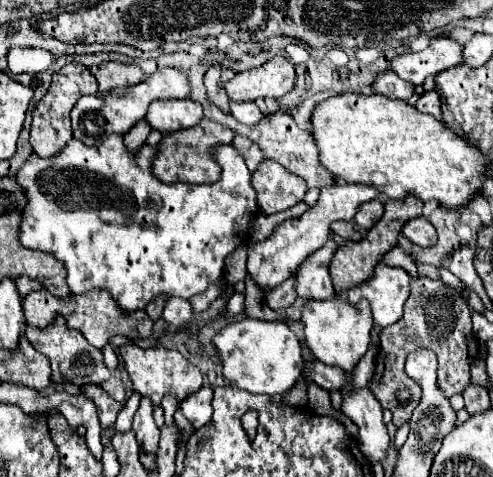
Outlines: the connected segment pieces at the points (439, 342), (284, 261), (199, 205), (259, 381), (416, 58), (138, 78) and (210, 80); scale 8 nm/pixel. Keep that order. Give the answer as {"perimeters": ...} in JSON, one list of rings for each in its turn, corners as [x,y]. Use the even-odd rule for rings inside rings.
{"perimeters":[[[[418,276],[412,280],[410,296],[404,304],[404,316],[382,330],[380,334],[380,352],[378,352],[378,374],[372,376],[370,390],[376,396],[376,400],[382,404],[382,408],[388,408],[392,412],[392,422],[400,428],[406,424],[412,416],[412,410],[418,406],[420,400],[420,386],[412,384],[412,380],[404,372],[406,356],[412,350],[432,350],[438,358],[438,384],[444,388],[446,396],[462,394],[464,388],[470,384],[470,366],[474,362],[472,358],[472,346],[476,346],[472,322],[470,322],[470,310],[458,290],[448,288],[440,280],[430,280],[424,276]],[[410,390],[410,400],[406,404],[398,402],[398,392]]],[[[336,184],[322,188],[320,200],[306,214],[302,214],[300,218],[284,220],[268,240],[260,244],[248,244],[250,278],[258,286],[278,286],[284,280],[292,278],[300,268],[300,264],[328,242],[330,224],[334,220],[352,220],[358,206],[374,198],[380,198],[380,192],[376,192],[376,188],[370,188],[368,184]]],[[[108,136],[108,140],[104,140],[102,144],[98,146],[82,146],[82,148],[76,148],[72,150],[72,156],[70,156],[70,144],[64,148],[64,152],[60,152],[60,156],[56,156],[56,160],[44,160],[44,158],[38,158],[36,154],[30,156],[26,160],[26,164],[20,168],[20,172],[16,174],[16,180],[20,180],[20,186],[24,188],[24,192],[28,192],[28,208],[24,208],[24,220],[22,220],[22,228],[20,228],[20,242],[26,246],[26,248],[34,248],[34,250],[42,250],[42,252],[50,252],[54,254],[60,262],[66,264],[66,270],[68,270],[68,288],[72,290],[72,294],[84,294],[84,292],[92,292],[92,290],[106,290],[114,302],[126,310],[126,312],[132,312],[132,310],[140,310],[140,308],[146,308],[146,304],[150,300],[154,300],[158,294],[166,294],[166,296],[178,296],[178,298],[192,298],[196,294],[202,294],[206,292],[206,288],[210,284],[216,284],[222,276],[224,276],[224,258],[240,244],[244,244],[244,238],[246,238],[246,224],[250,224],[250,220],[256,216],[258,212],[258,202],[256,202],[256,190],[252,186],[252,172],[248,170],[246,166],[246,160],[244,156],[234,148],[234,146],[220,146],[216,148],[216,160],[220,160],[220,168],[222,168],[222,178],[214,184],[182,184],[182,182],[176,182],[176,184],[164,184],[160,180],[156,180],[150,172],[150,162],[152,162],[152,156],[156,154],[156,146],[142,146],[140,152],[136,156],[130,156],[122,144],[122,136]],[[70,166],[72,166],[72,178],[76,182],[82,182],[84,178],[88,180],[102,180],[106,182],[104,186],[98,188],[98,192],[86,192],[84,196],[80,196],[78,202],[82,202],[82,206],[70,206]]],[[[254,318],[230,322],[214,336],[214,346],[220,352],[224,376],[250,394],[282,396],[288,394],[302,378],[306,360],[302,358],[300,340],[284,322],[262,322]]],[[[436,38],[422,52],[410,52],[410,54],[398,56],[392,62],[392,70],[402,80],[408,80],[418,86],[424,82],[424,78],[436,76],[452,66],[462,64],[464,62],[462,50],[464,46],[452,38]]],[[[104,62],[98,72],[96,80],[100,84],[100,92],[110,92],[114,88],[126,88],[142,82],[146,76],[136,64],[122,64],[122,62]]],[[[210,66],[208,72],[204,74],[204,86],[208,90],[208,98],[216,106],[226,106],[228,104],[228,94],[224,92],[224,84],[234,78],[234,70],[222,68],[222,66]]]]}

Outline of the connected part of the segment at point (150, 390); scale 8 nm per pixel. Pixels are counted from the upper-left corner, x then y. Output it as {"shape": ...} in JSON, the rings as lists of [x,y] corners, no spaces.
{"shape":[[[122,346],[120,356],[124,360],[126,372],[132,380],[132,386],[138,394],[152,400],[154,406],[160,406],[164,410],[166,424],[174,422],[174,412],[180,408],[180,404],[194,392],[202,388],[202,374],[200,370],[188,362],[180,352],[168,350],[164,346],[154,348],[140,348],[140,346]]]}

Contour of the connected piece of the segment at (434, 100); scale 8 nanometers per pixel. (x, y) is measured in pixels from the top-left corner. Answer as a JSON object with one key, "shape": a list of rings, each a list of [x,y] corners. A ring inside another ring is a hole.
{"shape":[[[424,92],[422,96],[420,96],[420,100],[416,102],[416,108],[420,110],[420,112],[426,112],[426,114],[432,114],[436,120],[442,120],[442,100],[440,100],[440,96],[438,96],[438,92]]]}

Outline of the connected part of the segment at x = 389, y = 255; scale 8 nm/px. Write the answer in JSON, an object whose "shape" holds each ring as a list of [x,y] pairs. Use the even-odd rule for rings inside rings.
{"shape":[[[394,246],[390,252],[386,252],[386,254],[382,256],[382,262],[384,262],[384,264],[390,264],[390,266],[400,266],[400,268],[404,268],[412,278],[418,274],[416,260],[410,258],[400,246]]]}

